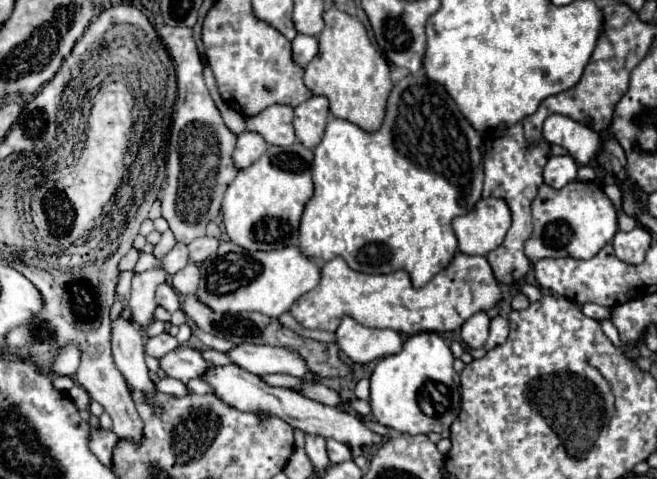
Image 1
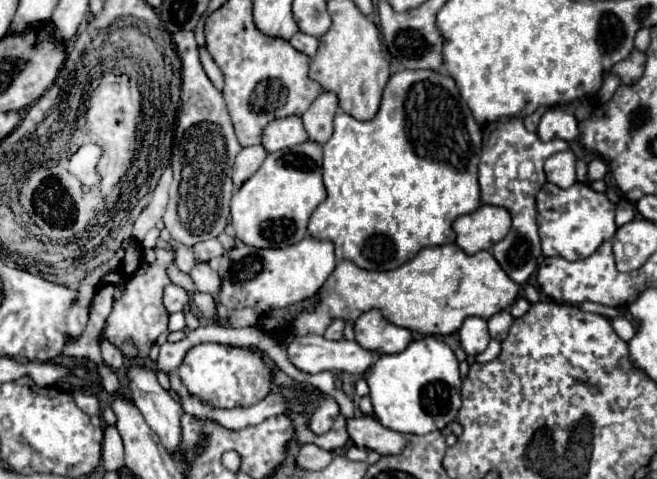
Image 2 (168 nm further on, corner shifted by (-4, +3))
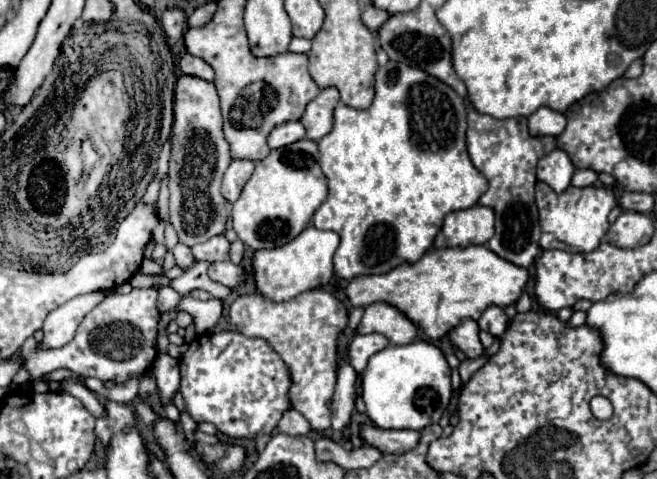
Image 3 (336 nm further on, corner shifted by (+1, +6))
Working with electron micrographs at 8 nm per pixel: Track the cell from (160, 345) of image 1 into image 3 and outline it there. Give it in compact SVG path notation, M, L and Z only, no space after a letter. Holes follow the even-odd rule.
M158 355L152 373L156 377L162 407L166 407L166 405L170 405L174 401L174 395L180 389L178 361L174 357L170 357L170 355Z

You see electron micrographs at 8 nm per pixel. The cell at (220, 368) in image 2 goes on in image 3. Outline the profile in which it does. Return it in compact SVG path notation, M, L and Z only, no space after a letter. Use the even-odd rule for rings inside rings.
M220 331L198 335L188 351L180 357L182 387L180 393L186 403L188 415L198 423L212 423L218 433L230 439L254 439L258 433L270 435L282 415L290 409L288 389L292 385L288 365L270 347L268 341L260 337L244 337L240 331Z

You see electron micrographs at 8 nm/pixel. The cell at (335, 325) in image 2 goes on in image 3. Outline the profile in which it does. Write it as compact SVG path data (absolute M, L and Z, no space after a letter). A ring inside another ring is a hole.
M312 289L308 293L300 293L300 297L294 297L292 301L282 303L268 301L266 297L260 297L260 293L240 295L230 305L230 321L242 335L262 337L274 347L274 351L290 367L292 409L300 411L316 431L328 429L338 369L336 337L348 323L348 311L336 299L336 295L322 289Z

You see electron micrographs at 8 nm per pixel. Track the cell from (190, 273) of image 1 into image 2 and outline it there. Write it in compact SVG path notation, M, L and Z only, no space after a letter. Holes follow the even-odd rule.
M197 262L195 268L191 270L191 278L199 292L209 292L209 294L219 292L219 284L221 284L219 276L215 270L211 270L211 266L207 262Z

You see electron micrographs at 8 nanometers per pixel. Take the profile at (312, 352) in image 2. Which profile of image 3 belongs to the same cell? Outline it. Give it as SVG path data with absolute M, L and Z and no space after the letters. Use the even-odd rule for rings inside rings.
M370 333L370 335L354 335L354 339L348 345L348 355L350 355L350 363L352 367L362 373L368 365L368 359L382 351L384 347L388 347L388 339L380 333Z

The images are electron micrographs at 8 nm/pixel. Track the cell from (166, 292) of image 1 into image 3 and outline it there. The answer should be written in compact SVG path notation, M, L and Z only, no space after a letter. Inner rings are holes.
M162 287L160 291L158 291L158 311L162 313L162 311L170 311L170 309L174 309L176 305L178 305L178 301L180 301L180 293L176 293L172 287Z

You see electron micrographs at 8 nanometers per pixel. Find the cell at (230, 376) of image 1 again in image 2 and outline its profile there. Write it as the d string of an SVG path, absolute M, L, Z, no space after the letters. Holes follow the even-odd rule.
M371 416L347 418L347 432L355 446L369 448L379 454L399 454L407 442L403 434L385 428L379 420Z

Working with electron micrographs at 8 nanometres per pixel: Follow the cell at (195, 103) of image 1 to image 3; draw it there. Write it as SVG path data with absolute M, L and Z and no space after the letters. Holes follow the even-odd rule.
M182 75L174 89L174 125L170 157L170 221L180 243L192 247L224 233L232 205L220 195L222 175L232 163L222 133L220 99L214 83Z

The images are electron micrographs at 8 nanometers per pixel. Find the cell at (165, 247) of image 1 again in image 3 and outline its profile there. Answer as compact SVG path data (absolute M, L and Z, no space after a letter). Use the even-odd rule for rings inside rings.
M132 289L128 295L108 295L98 303L78 325L74 339L52 351L40 351L34 337L24 341L22 355L26 357L24 367L30 371L32 381L40 381L44 373L56 369L70 369L84 377L98 377L100 381L126 383L130 379L140 379L152 369L156 359L156 329L160 313L156 309L156 289Z

